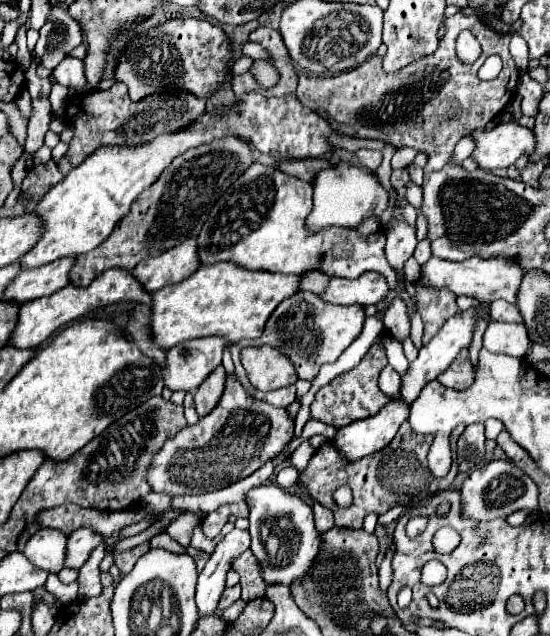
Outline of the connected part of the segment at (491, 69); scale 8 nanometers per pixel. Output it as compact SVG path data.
M497 55L489 56L478 71L478 78L481 81L488 81L496 78L502 69L502 60Z

